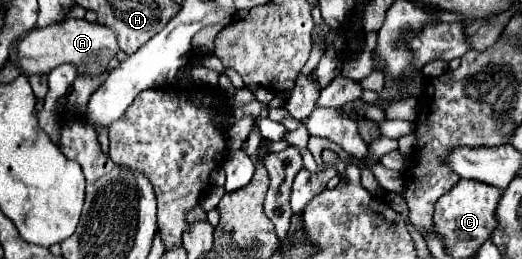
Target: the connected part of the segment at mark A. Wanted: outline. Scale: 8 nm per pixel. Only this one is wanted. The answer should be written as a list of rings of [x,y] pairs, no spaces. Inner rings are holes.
[[[70,18],[60,26],[36,28],[18,42],[18,60],[20,68],[26,74],[48,74],[52,68],[68,62],[76,66],[78,76],[96,78],[108,68],[108,64],[116,58],[118,52],[120,52],[118,38],[114,36],[112,28],[78,18]]]

